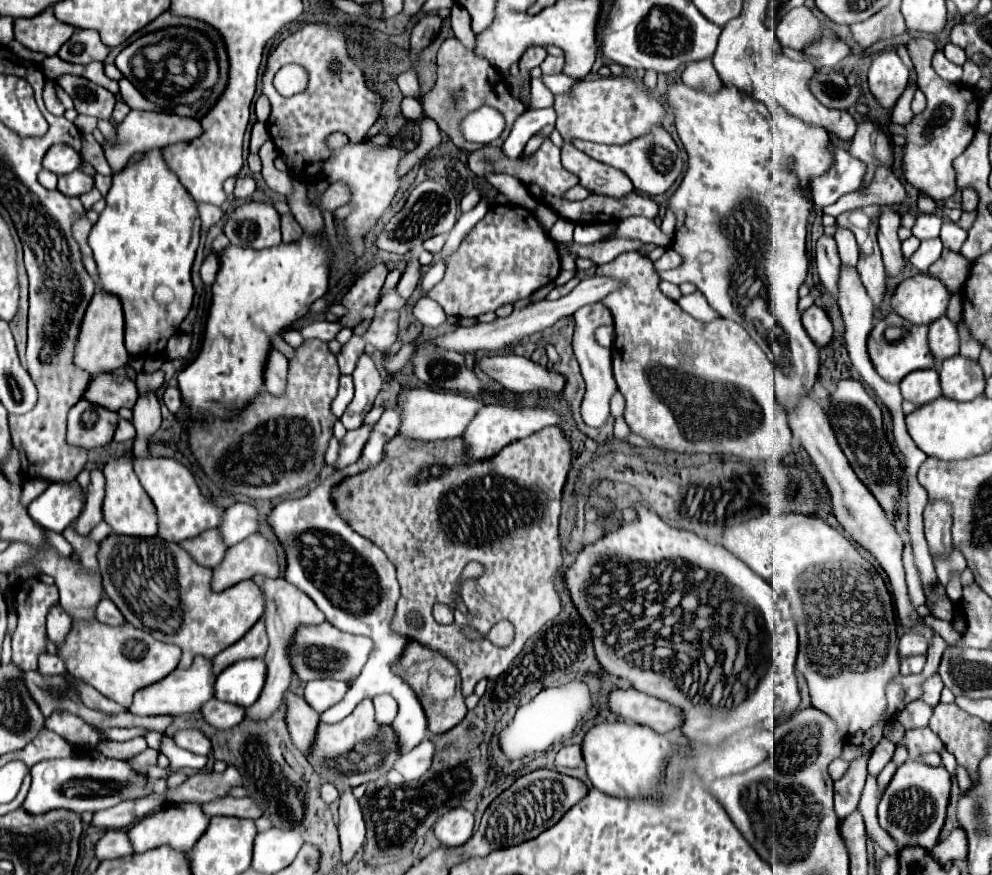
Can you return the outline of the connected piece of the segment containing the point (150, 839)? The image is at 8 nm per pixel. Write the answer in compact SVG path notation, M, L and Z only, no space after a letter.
M194 802L192 804L174 804L174 806L152 812L150 816L142 818L138 824L128 828L128 838L132 842L134 854L154 850L160 846L170 846L172 850L188 852L190 846L194 846L196 840L204 834L204 830L208 828L208 822L210 822L210 818L204 816L204 812L200 810L200 804L194 804Z

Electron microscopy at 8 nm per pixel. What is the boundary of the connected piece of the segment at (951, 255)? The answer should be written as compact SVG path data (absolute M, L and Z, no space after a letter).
M944 248L940 260L930 266L928 274L944 282L948 290L960 290L964 286L962 282L968 278L968 260L964 260L958 252Z

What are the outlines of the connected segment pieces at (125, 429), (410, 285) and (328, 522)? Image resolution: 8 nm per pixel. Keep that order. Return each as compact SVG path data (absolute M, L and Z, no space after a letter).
M120 420L118 426L116 426L116 432L114 432L114 442L132 442L136 436L136 430L132 426L132 422L128 420Z
M410 252L410 254L408 254L406 270L404 270L404 274L402 274L400 282L398 282L398 292L400 292L402 298L410 298L412 292L416 290L416 286L418 286L422 276L422 270L420 270L420 268L422 268L422 266L420 266L420 262L418 262L418 256Z
M392 404L390 408L384 410L380 420L374 424L374 428L368 436L368 442L364 444L362 456L354 464L350 464L342 470L336 470L322 484L312 488L306 496L288 498L288 500L280 502L266 516L266 522L270 524L272 532L276 534L278 542L282 544L282 548L286 552L284 580L294 584L302 592L306 592L314 600L314 604L326 614L326 620L332 622L332 626L336 626L344 632L350 632L350 634L368 636L374 642L370 658L368 658L364 670L360 672L360 676L350 684L342 702L328 708L320 716L320 720L328 722L328 724L336 724L336 722L344 720L346 716L350 716L352 710L358 706L358 702L362 702L364 698L374 698L376 694L390 694L400 706L400 712L398 712L392 728L398 738L400 754L406 754L426 738L428 730L426 730L424 710L422 710L416 694L412 694L412 688L406 682L402 682L402 678L392 674L392 670L390 670L392 662L402 654L404 646L408 644L408 638L398 636L390 630L390 620L392 620L392 614L394 614L394 608L398 602L396 570L378 546L374 546L370 540L356 534L336 514L336 508L332 506L332 500L330 500L330 490L336 482L340 482L346 476L364 472L364 470L376 466L376 462L380 462L384 444L396 436L396 426L400 426L400 410L396 410L396 404Z

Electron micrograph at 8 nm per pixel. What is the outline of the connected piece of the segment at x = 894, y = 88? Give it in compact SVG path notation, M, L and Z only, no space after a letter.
M884 52L880 56L874 56L868 72L868 86L882 108L890 110L902 96L906 84L908 70L896 52Z

